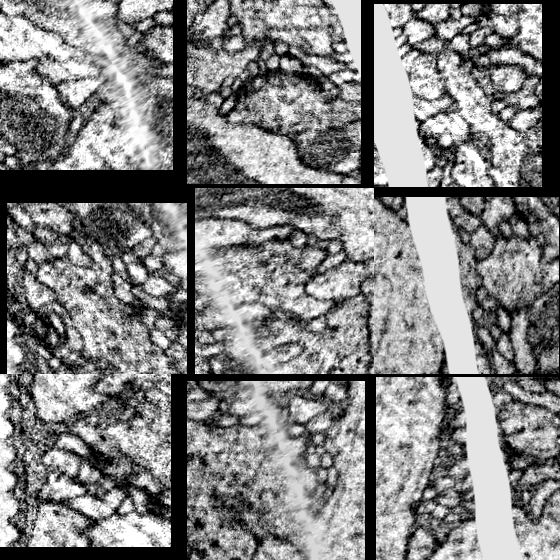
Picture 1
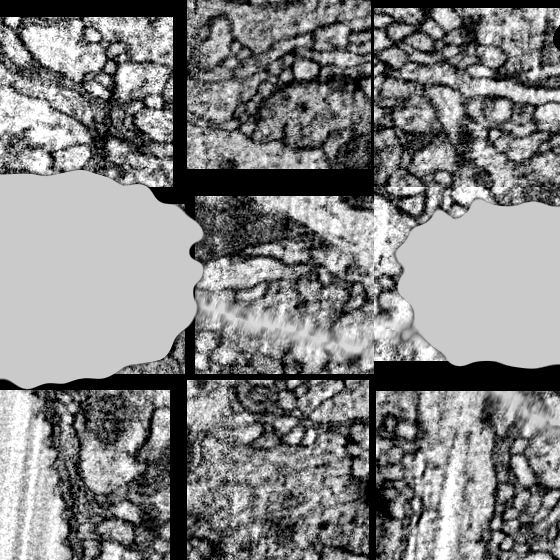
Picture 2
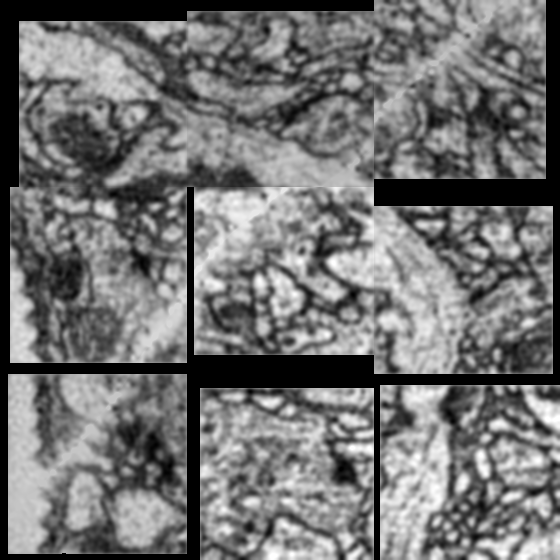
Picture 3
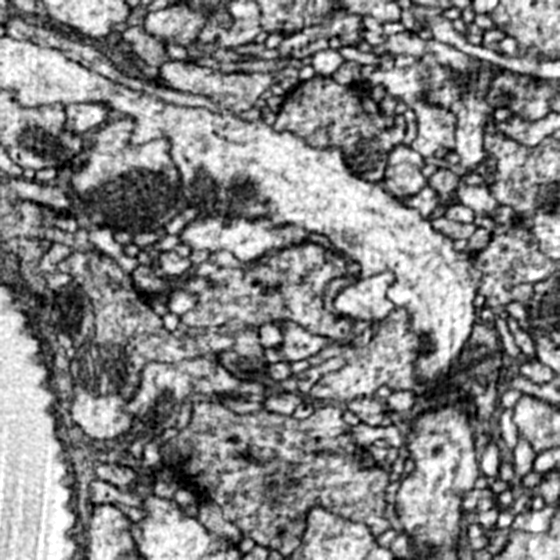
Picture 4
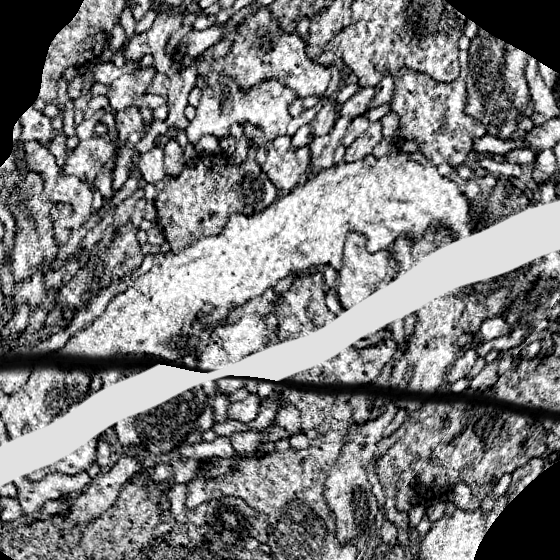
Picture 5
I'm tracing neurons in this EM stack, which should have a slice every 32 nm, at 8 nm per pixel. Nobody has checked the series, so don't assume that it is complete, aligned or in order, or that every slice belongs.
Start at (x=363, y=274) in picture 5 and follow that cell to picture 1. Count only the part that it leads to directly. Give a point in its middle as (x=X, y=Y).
(x=342, y=283)

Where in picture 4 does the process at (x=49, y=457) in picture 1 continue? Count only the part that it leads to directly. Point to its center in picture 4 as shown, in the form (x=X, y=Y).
(x=117, y=475)

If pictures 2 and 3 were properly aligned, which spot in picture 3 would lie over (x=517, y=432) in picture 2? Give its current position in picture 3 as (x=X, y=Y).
(x=481, y=424)

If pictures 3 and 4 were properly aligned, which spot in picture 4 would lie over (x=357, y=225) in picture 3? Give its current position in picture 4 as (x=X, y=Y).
(x=359, y=262)

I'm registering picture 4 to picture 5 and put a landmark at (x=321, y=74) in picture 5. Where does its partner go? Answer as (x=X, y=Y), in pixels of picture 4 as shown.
(x=478, y=151)

